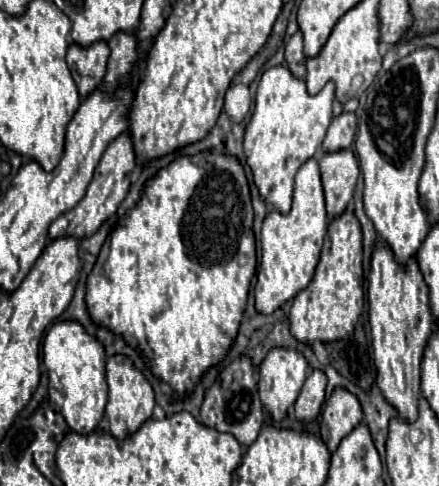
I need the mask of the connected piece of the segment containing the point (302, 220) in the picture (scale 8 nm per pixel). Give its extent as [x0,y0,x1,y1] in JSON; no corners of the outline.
[254,159,328,313]

